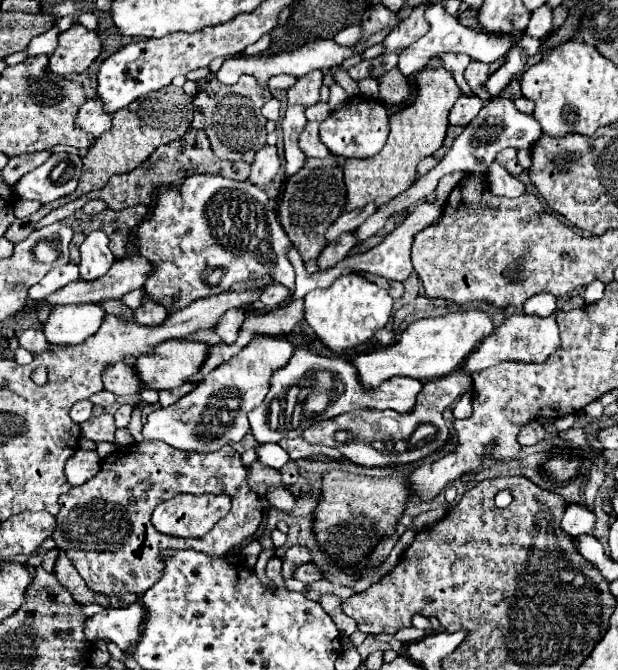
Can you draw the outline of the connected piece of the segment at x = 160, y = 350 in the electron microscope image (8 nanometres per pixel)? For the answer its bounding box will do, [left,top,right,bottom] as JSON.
[134,340,208,390]

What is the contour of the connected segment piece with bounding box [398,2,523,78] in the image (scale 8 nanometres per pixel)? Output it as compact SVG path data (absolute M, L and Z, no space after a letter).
M436 2L430 4L430 8L426 10L426 20L430 22L430 30L428 34L424 34L420 40L416 40L414 44L410 44L402 54L400 54L400 62L398 62L398 70L402 72L404 78L412 78L416 76L420 70L424 70L428 66L428 62L444 52L454 52L454 54L468 54L472 60L484 62L484 64L492 64L496 60L500 60L508 48L512 46L513 40L520 40L523 32L516 31L509 34L484 34L484 32L476 32L470 30L466 26L462 26L456 16L446 14L446 10Z

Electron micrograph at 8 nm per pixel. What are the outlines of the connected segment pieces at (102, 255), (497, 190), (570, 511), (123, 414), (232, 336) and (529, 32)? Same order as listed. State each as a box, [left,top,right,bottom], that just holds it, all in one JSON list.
[[80,232,114,280],[488,162,524,198],[560,504,596,538],[114,406,132,428],[214,308,244,344],[526,6,554,38]]

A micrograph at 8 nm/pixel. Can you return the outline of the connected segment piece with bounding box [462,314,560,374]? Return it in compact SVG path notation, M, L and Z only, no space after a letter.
M512 314L500 324L492 336L488 336L472 356L462 364L464 372L478 372L490 366L496 366L500 362L544 362L560 344L560 332L556 326L556 316L540 318L540 316L528 316L528 314Z

